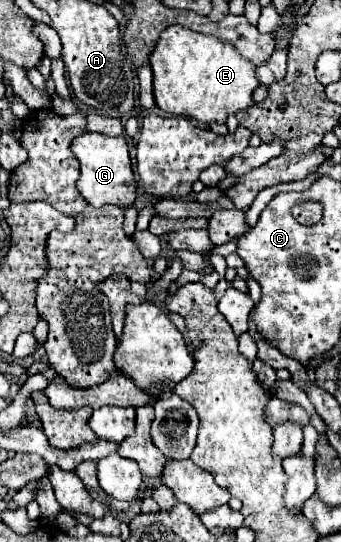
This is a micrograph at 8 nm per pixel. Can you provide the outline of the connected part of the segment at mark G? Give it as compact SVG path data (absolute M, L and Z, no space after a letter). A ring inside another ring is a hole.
M84 133L74 139L72 151L80 161L80 177L76 181L78 193L92 205L116 205L120 209L128 209L136 201L136 179L132 173L128 145L124 137L104 137L98 133Z

